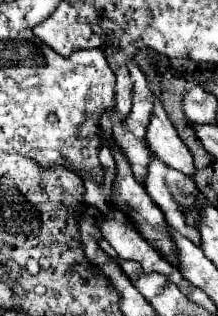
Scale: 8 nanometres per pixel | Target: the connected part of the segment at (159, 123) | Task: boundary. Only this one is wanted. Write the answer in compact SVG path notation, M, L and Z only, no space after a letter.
M153 98L153 112L151 112L151 122L147 126L145 140L147 140L149 150L157 158L161 158L169 168L175 168L187 176L193 174L195 168L193 168L191 152L177 136L177 132L175 132L173 124L169 122L159 98Z

